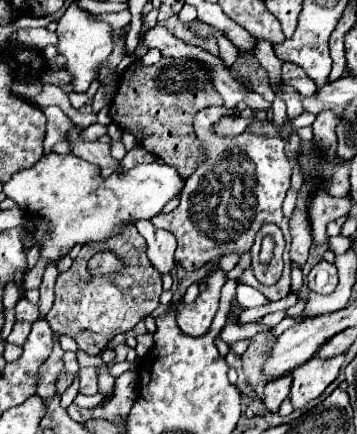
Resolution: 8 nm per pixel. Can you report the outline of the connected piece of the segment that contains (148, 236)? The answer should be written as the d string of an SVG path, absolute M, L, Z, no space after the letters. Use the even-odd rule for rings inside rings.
M140 220L136 222L136 228L148 244L148 258L154 264L154 268L160 274L170 272L174 266L174 250L176 250L174 234L152 226L152 220Z

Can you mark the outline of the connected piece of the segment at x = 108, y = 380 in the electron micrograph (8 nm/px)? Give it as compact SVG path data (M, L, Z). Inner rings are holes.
M105 364L100 366L98 386L99 391L102 392L102 394L106 394L106 400L104 400L104 404L106 404L106 402L112 398L112 392L114 392L114 377L110 376Z

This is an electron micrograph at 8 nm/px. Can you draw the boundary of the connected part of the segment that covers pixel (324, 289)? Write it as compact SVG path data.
M320 260L308 274L308 288L318 294L330 294L336 288L336 266Z

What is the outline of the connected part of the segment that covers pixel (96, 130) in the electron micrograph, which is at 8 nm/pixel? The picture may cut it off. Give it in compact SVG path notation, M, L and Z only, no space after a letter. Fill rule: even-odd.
M96 123L86 129L82 129L81 136L85 141L96 141L103 135L107 134L107 131L107 126Z

